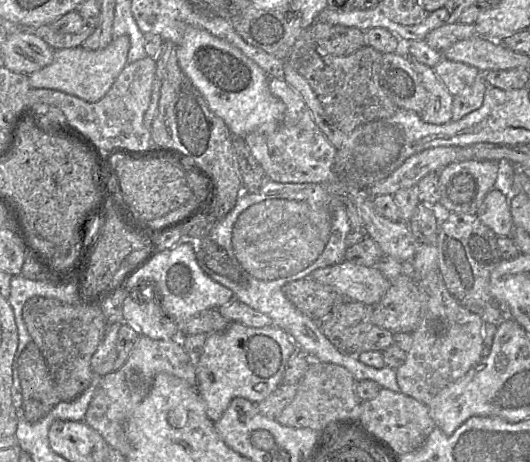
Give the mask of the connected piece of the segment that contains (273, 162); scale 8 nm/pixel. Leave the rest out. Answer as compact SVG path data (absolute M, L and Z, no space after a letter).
M269 78L271 93L285 105L284 118L278 129L269 136L250 133L243 138L252 156L263 168L267 178L281 184L313 183L325 185L335 181L334 159L337 149L329 142L323 132L316 125L310 110L301 96L283 79Z

